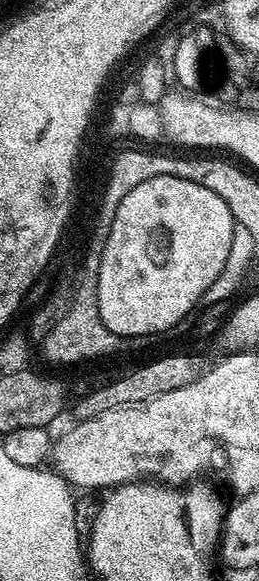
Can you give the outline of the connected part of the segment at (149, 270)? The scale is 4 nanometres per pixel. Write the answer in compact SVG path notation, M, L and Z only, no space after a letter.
M160 175L152 180L144 180L144 184L136 184L136 188L132 188L132 192L120 200L102 249L98 269L98 307L102 323L112 333L122 337L146 337L172 329L191 313L190 318L195 313L194 305L197 307L201 303L212 280L220 276L224 260L228 260L234 224L228 204L208 188L191 180Z

